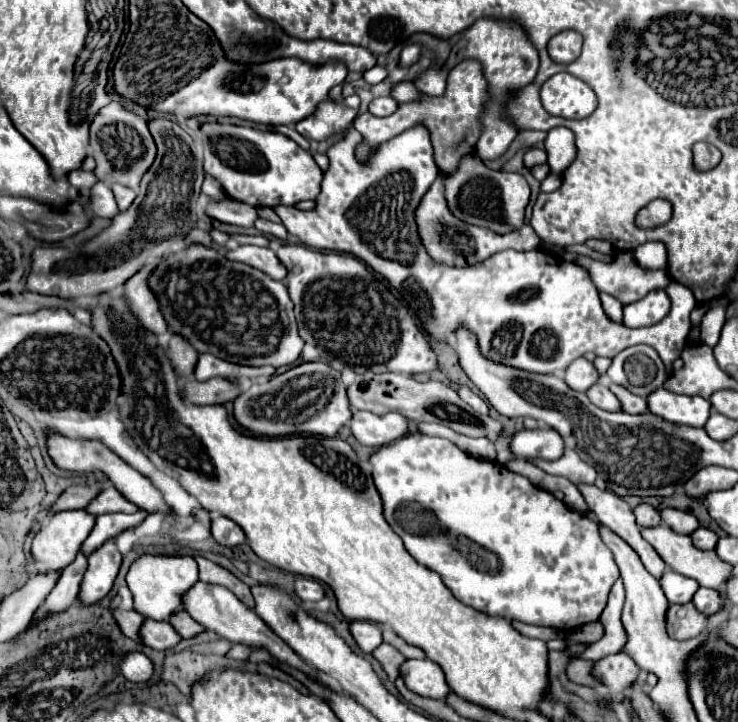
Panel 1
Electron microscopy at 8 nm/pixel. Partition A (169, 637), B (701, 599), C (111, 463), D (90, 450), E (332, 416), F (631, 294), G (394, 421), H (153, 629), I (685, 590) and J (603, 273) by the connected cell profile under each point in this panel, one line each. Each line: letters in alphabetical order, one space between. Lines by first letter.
A H
B
C D
E
F J
G
I

